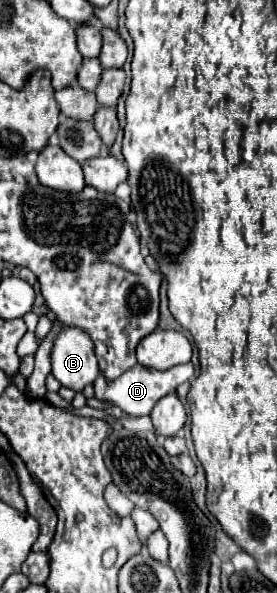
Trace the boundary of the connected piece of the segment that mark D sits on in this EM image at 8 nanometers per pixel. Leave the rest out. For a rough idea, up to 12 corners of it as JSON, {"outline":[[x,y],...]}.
{"outline":[[192,363],[170,371],[134,365],[114,381],[94,381],[130,417],[150,415],[164,395],[194,375]]}

